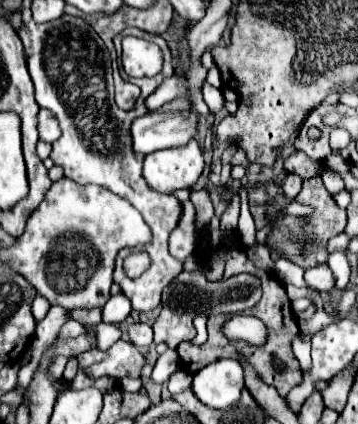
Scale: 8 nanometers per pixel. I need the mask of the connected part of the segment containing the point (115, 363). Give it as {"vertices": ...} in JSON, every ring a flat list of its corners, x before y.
{"vertices":[[116,341,100,363,86,367,86,375,112,375,122,379,124,375,140,377,140,367,144,363,144,355,130,341]]}

